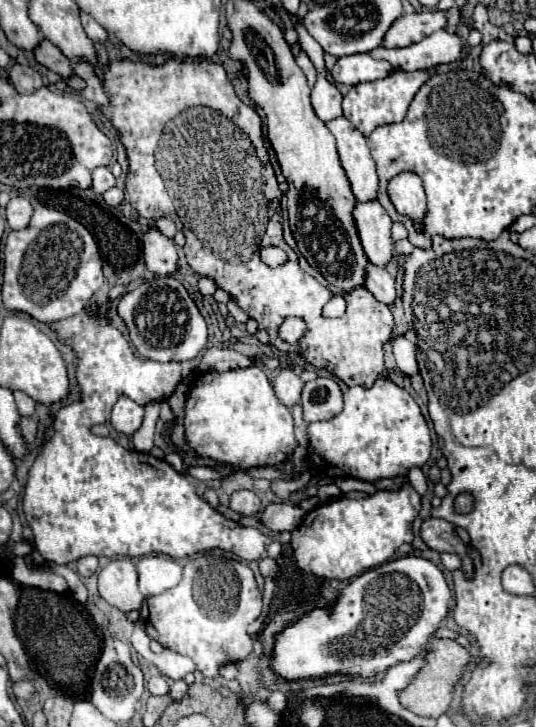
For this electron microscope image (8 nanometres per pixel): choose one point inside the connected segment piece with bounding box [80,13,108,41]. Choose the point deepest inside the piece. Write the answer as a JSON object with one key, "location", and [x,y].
{"location":[93,30]}

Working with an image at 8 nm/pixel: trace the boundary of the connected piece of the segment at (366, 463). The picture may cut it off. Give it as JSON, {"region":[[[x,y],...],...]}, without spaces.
{"region":[[[380,377],[372,387],[350,387],[344,393],[344,409],[330,421],[310,423],[310,459],[326,475],[340,471],[344,477],[378,481],[384,477],[408,475],[410,467],[422,467],[432,451],[430,429],[414,397],[388,377]]]}

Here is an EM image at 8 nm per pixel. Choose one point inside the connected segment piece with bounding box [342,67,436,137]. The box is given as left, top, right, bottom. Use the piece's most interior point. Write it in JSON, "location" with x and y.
{"location":[367,105]}

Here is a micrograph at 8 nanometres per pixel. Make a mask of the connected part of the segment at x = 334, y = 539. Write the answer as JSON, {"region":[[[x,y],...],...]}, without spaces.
{"region":[[[404,481],[398,491],[376,491],[364,499],[334,499],[312,509],[292,533],[292,549],[302,571],[346,581],[394,557],[402,543],[412,543],[412,521],[420,513],[420,495]]]}

